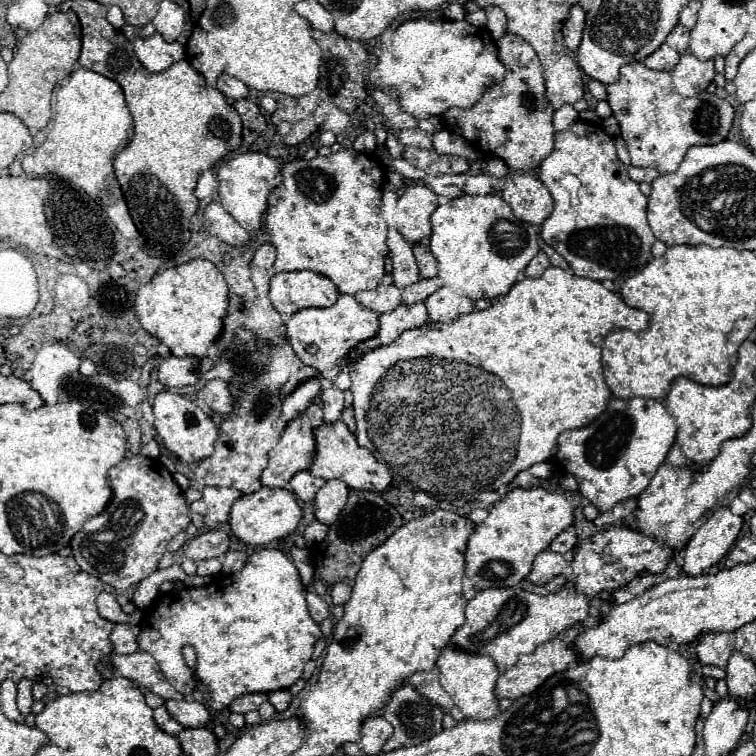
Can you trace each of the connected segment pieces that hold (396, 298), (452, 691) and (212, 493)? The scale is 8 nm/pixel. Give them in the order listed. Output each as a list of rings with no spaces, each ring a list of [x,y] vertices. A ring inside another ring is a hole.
[[[378,284],[372,290],[356,294],[360,304],[364,304],[366,308],[376,310],[378,314],[394,310],[402,302],[400,296],[402,296],[402,288],[396,286],[396,284]]]
[[[450,644],[440,652],[436,668],[440,672],[442,688],[452,696],[454,704],[464,712],[466,718],[488,720],[498,712],[496,698],[494,698],[494,682],[500,674],[500,668],[496,668],[496,662],[492,660],[492,656],[464,652],[458,646]]]
[[[206,486],[204,492],[204,502],[208,506],[208,518],[214,520],[214,522],[228,522],[228,516],[230,516],[230,510],[232,510],[232,504],[242,496],[240,490],[236,488],[212,488],[212,486]]]

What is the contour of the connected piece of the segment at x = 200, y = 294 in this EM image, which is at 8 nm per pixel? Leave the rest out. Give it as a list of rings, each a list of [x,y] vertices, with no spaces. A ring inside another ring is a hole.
[[[190,260],[148,280],[136,294],[134,310],[140,326],[158,342],[164,342],[174,356],[202,360],[222,332],[222,322],[228,310],[228,286],[214,264],[206,260]]]

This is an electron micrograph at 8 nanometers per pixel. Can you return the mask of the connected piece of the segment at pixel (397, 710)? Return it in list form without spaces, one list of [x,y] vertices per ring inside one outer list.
[[[402,682],[394,692],[392,696],[386,700],[384,704],[384,718],[392,724],[394,728],[394,734],[386,740],[384,744],[384,750],[394,750],[398,746],[412,746],[412,744],[420,744],[424,740],[428,740],[430,736],[438,734],[444,730],[442,726],[442,718],[444,718],[444,708],[430,702],[426,696],[422,696],[414,686]]]

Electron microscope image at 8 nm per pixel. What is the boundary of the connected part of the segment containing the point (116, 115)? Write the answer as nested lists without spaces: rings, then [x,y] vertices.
[[[78,68],[56,92],[54,128],[36,152],[22,160],[22,168],[26,174],[34,176],[50,172],[72,180],[102,204],[110,220],[126,238],[134,238],[136,228],[130,220],[127,203],[114,174],[114,158],[126,148],[126,142],[130,142],[132,124],[134,120],[120,84],[88,68]]]

